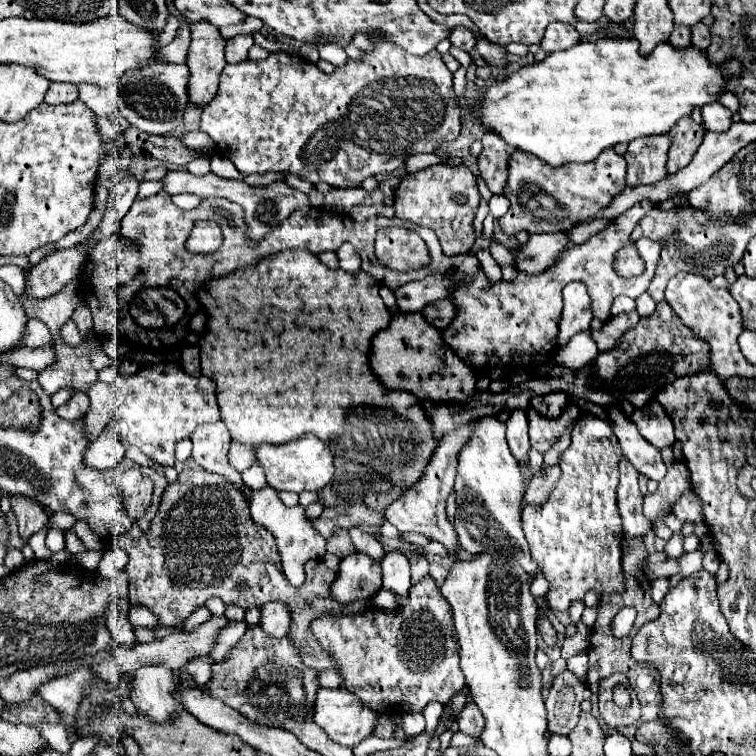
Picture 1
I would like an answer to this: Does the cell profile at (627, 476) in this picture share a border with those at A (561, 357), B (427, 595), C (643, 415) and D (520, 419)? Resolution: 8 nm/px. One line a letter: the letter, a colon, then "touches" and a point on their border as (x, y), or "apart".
A: apart
B: apart
C: apart
D: apart

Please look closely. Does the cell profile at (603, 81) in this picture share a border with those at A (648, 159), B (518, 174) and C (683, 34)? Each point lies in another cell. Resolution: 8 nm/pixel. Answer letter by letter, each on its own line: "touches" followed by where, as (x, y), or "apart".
A: touches (646, 136)
B: touches (565, 162)
C: touches (677, 46)

